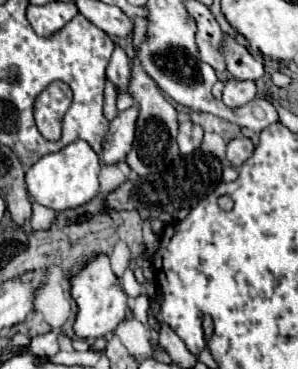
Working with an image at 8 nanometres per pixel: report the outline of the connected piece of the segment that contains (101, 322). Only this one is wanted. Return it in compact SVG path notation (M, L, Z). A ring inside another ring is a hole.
M97 256L89 266L85 266L73 280L71 280L71 294L79 306L79 314L75 318L73 330L77 338L95 340L99 336L111 334L119 322L125 320L127 314L127 296L121 288L119 278L113 274L107 256Z

